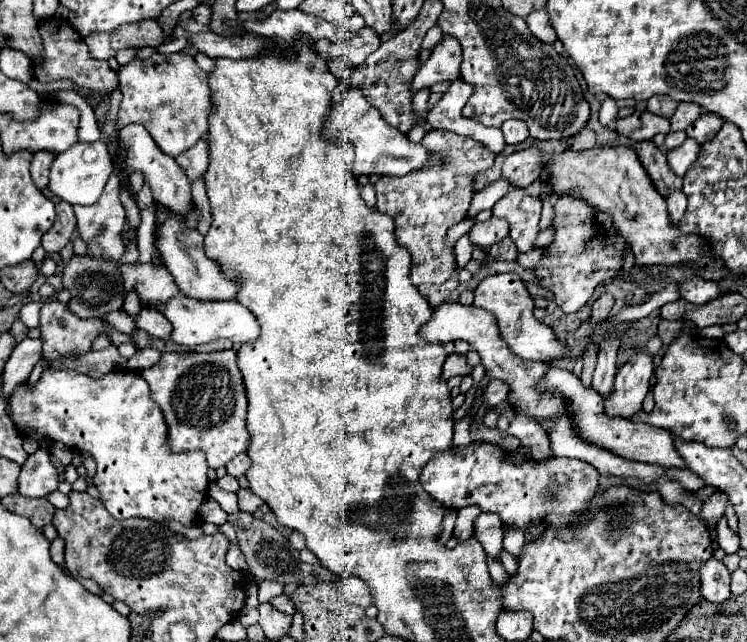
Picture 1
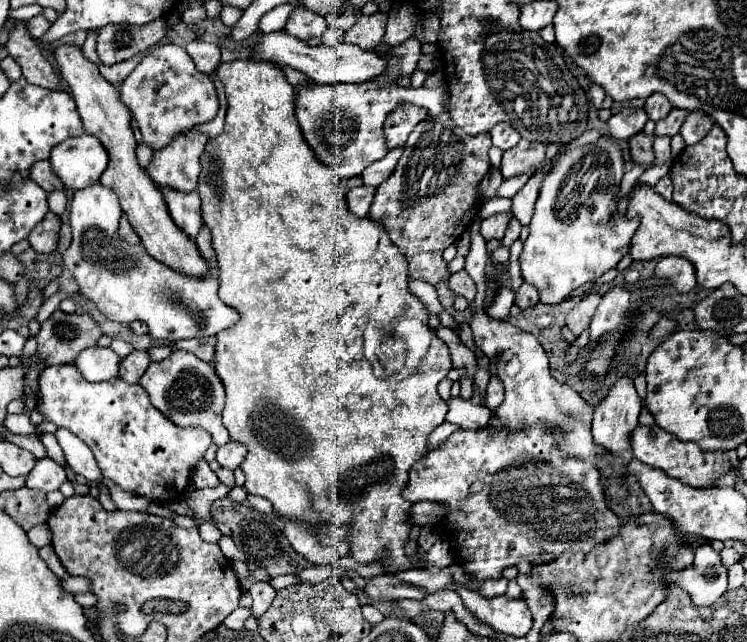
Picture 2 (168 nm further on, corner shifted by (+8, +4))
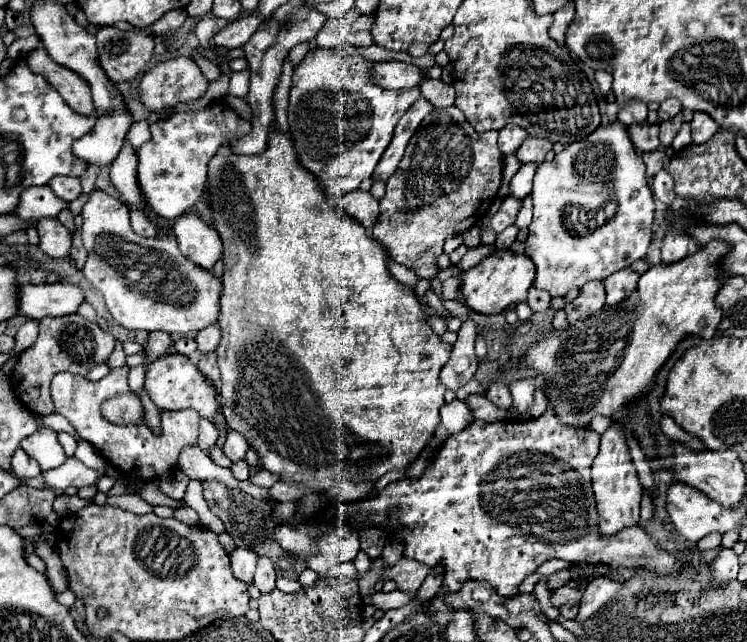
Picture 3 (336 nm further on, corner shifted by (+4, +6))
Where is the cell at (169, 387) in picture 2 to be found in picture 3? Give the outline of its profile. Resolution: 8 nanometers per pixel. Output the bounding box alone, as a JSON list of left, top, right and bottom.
[145,354,219,422]

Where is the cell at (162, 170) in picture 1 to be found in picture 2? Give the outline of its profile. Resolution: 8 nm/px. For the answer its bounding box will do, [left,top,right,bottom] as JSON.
[159,186,203,238]

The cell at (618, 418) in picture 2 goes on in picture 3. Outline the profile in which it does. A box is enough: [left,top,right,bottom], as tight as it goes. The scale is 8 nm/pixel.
[591,426,643,536]

